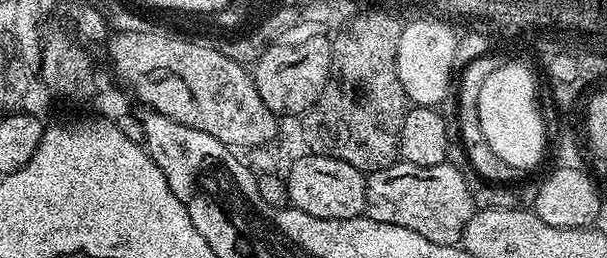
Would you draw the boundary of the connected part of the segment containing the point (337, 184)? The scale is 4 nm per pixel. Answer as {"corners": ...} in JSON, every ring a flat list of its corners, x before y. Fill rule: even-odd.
{"corners":[[309,152,303,155,303,158,296,159,291,164,290,171,284,174,289,205,317,218,348,220,363,217,366,213,367,175,339,158]]}

